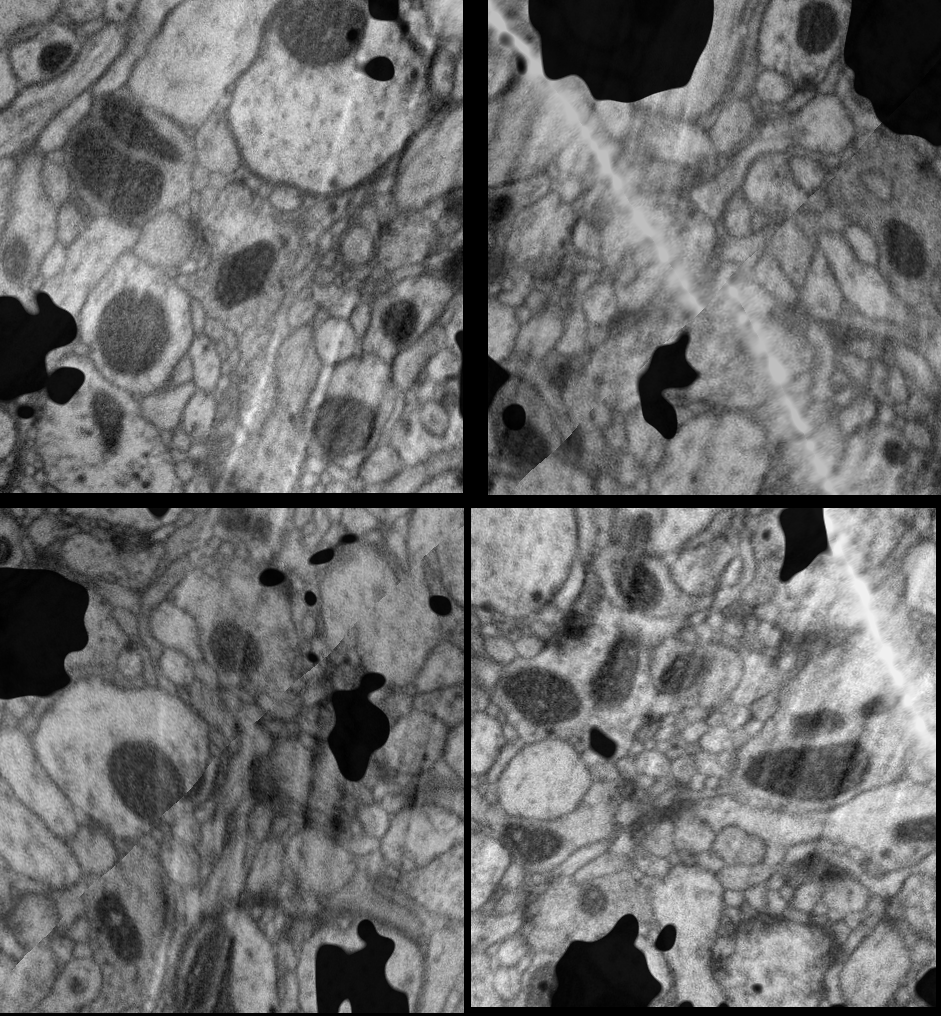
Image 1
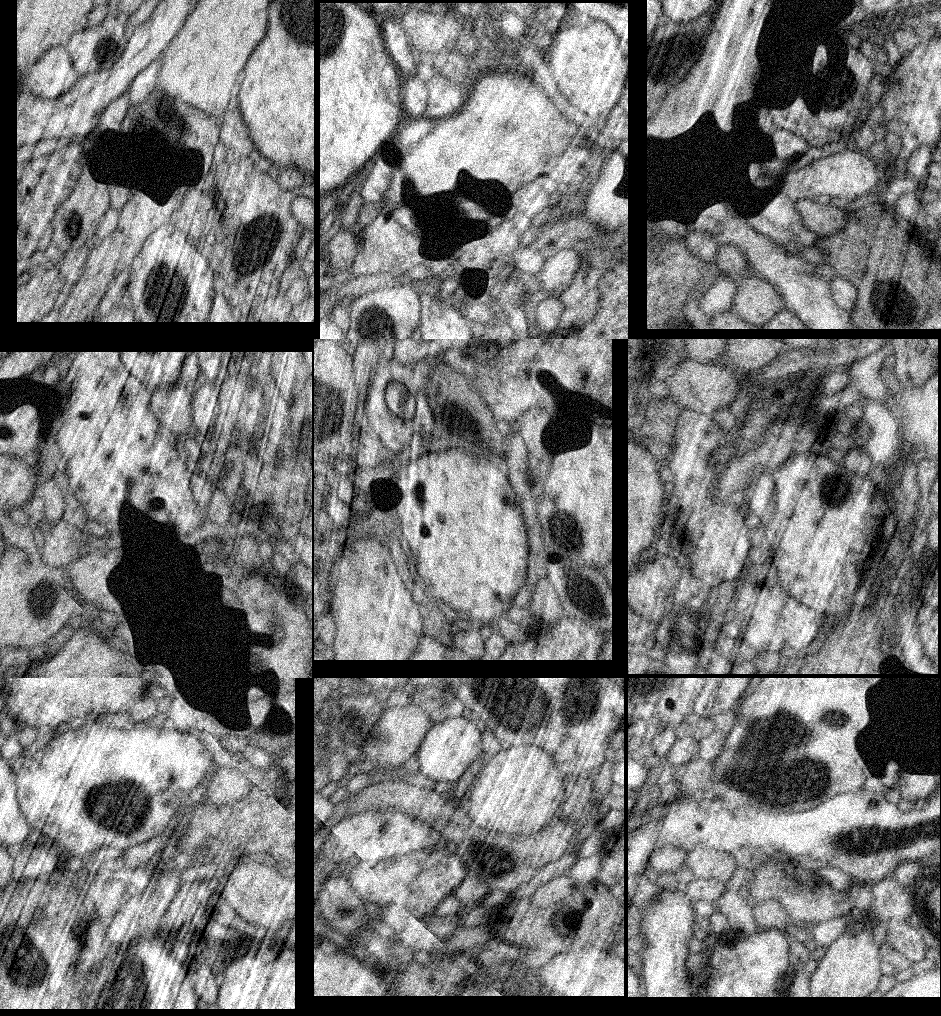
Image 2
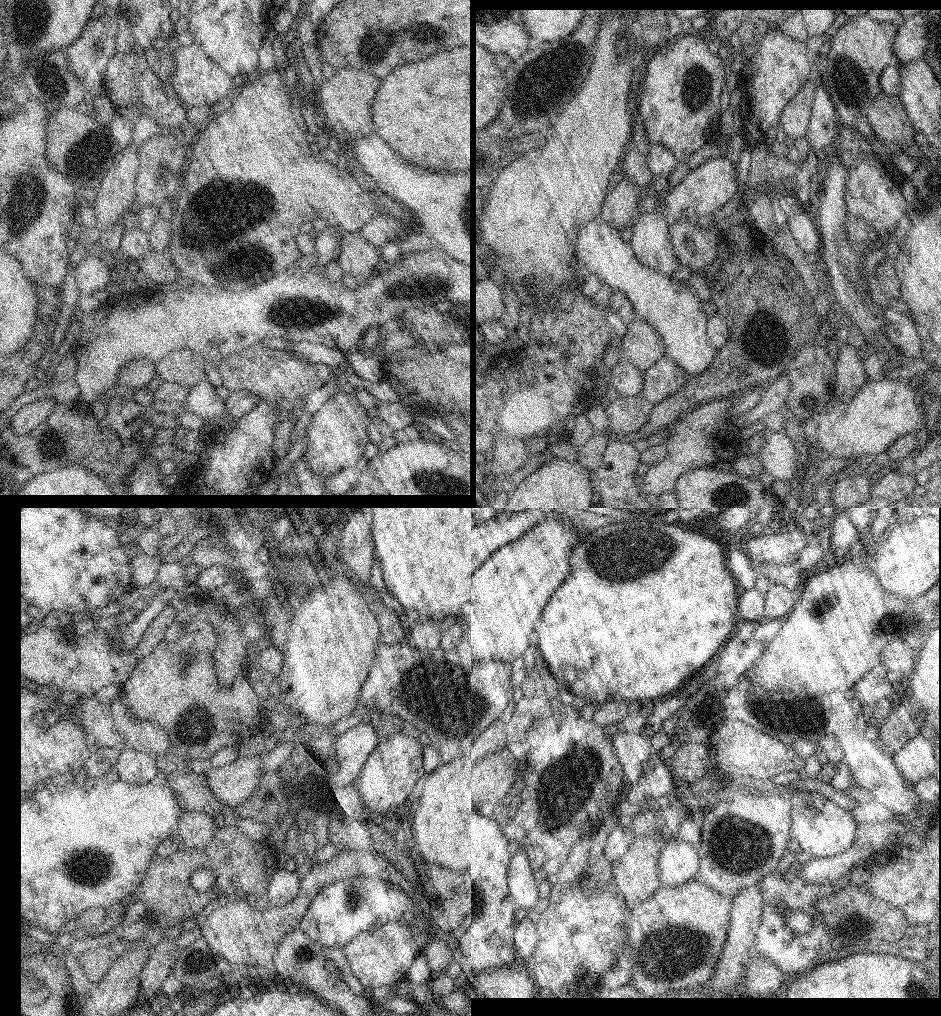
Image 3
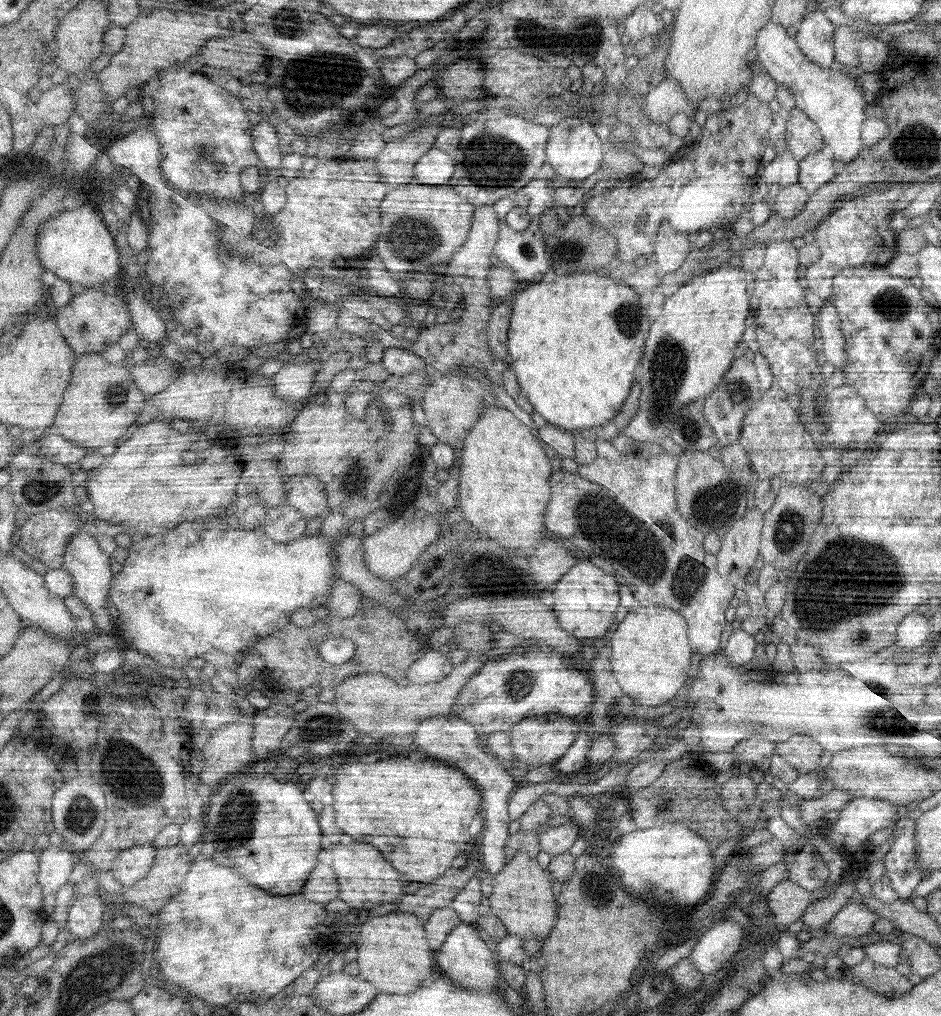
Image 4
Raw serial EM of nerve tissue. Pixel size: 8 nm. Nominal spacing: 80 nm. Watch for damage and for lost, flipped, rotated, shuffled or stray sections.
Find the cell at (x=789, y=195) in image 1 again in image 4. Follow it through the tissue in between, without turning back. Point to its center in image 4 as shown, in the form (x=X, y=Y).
(x=815, y=37)

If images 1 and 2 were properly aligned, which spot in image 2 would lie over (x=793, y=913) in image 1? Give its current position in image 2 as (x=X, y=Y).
(x=762, y=923)

